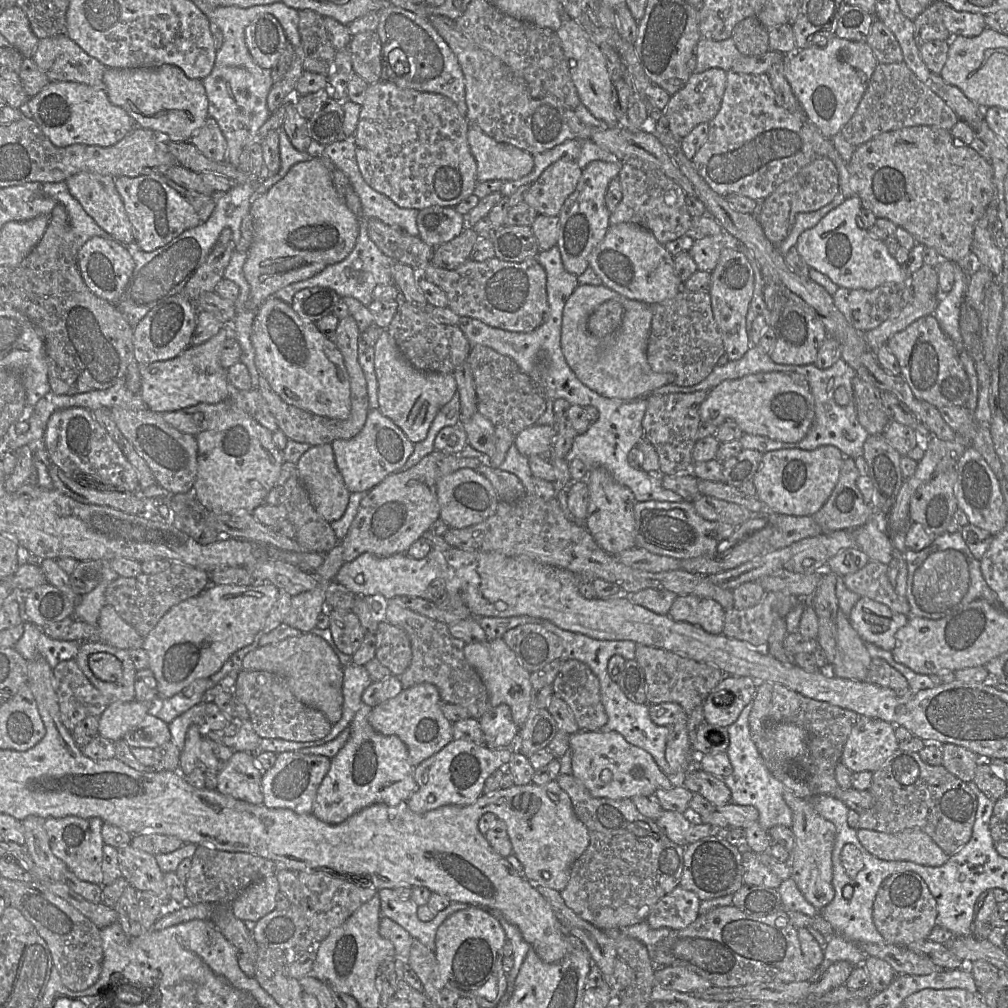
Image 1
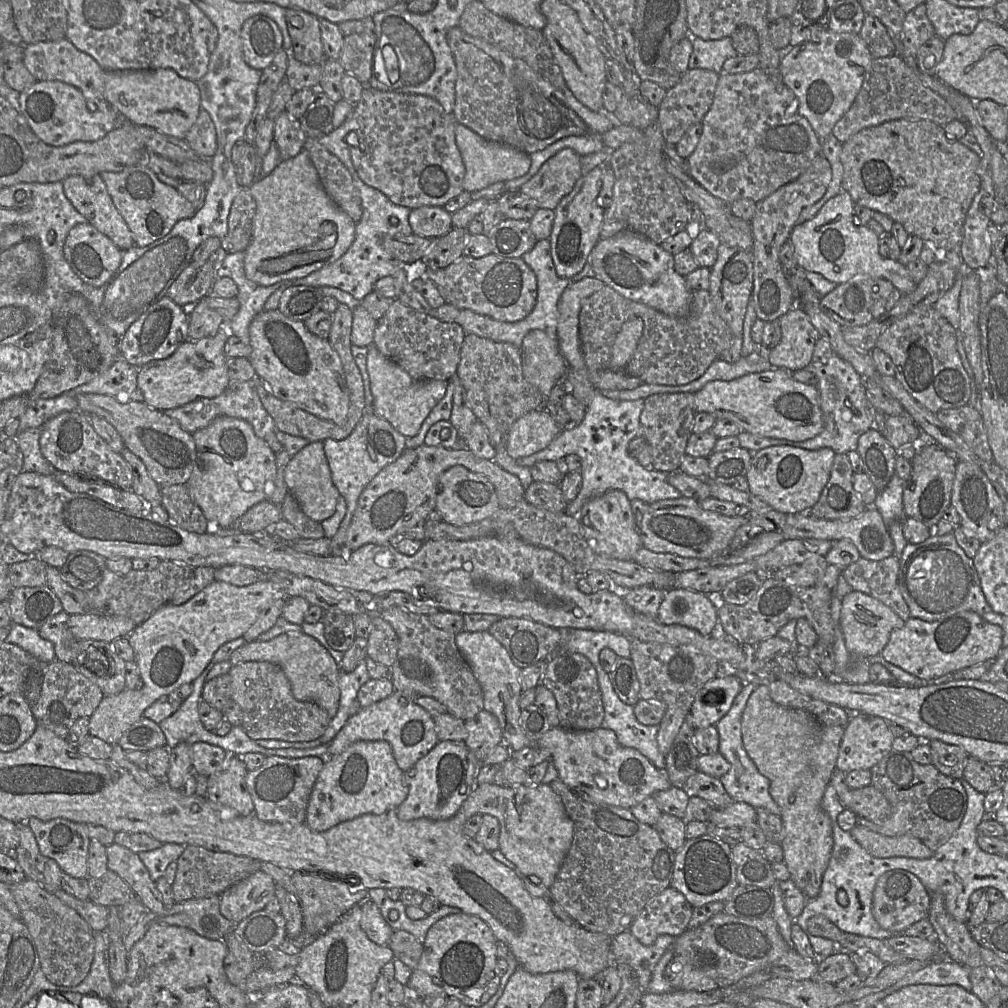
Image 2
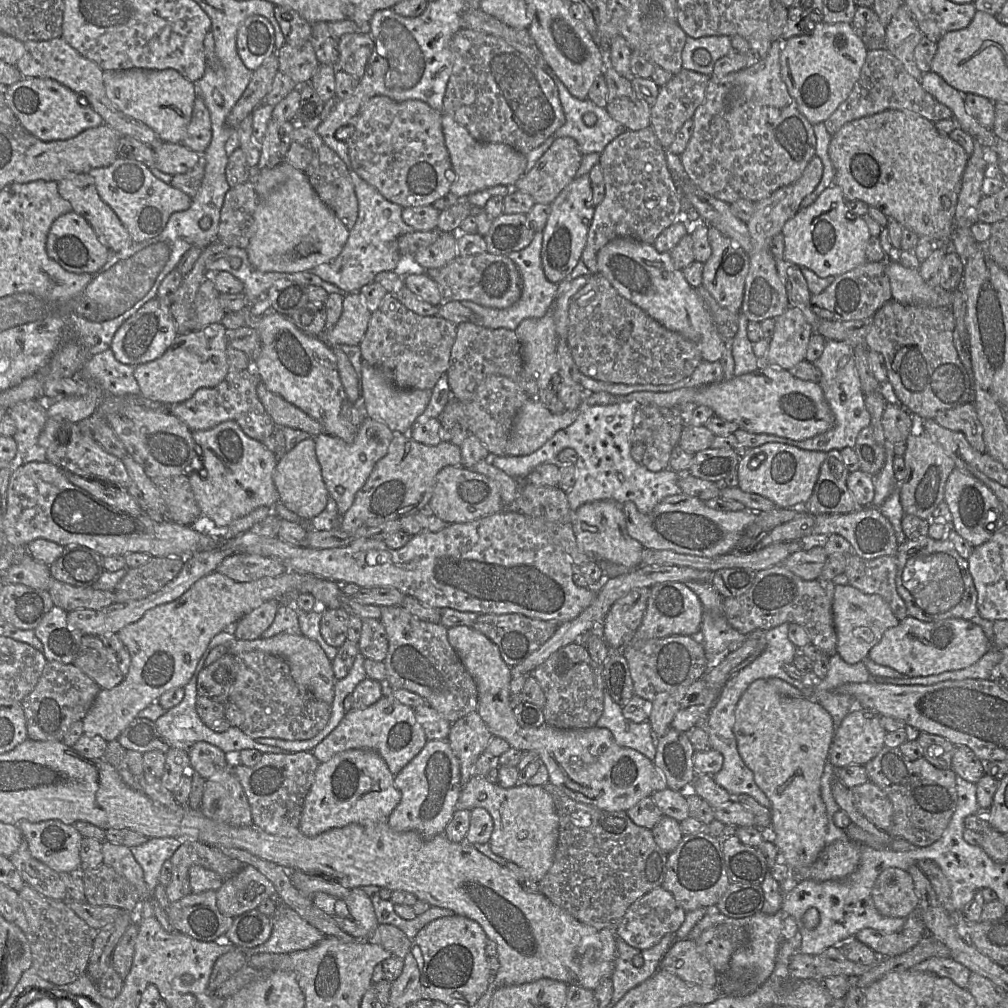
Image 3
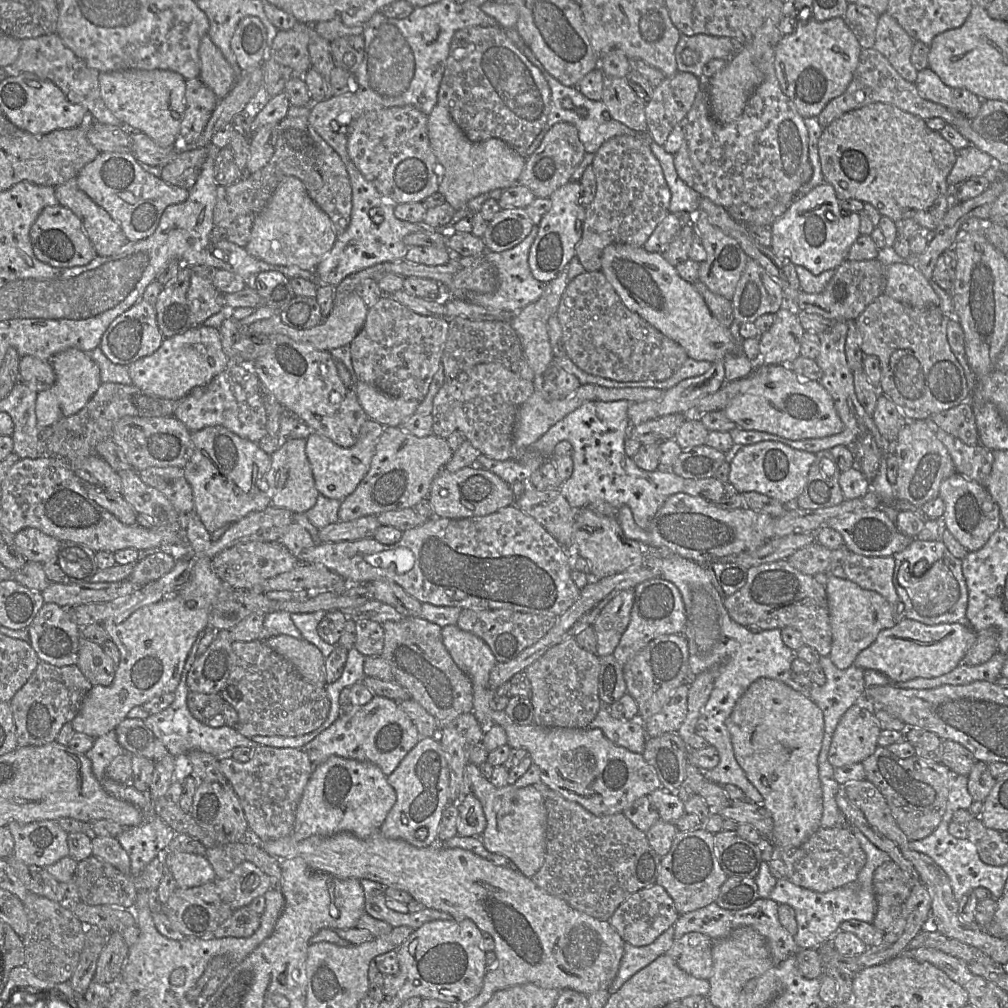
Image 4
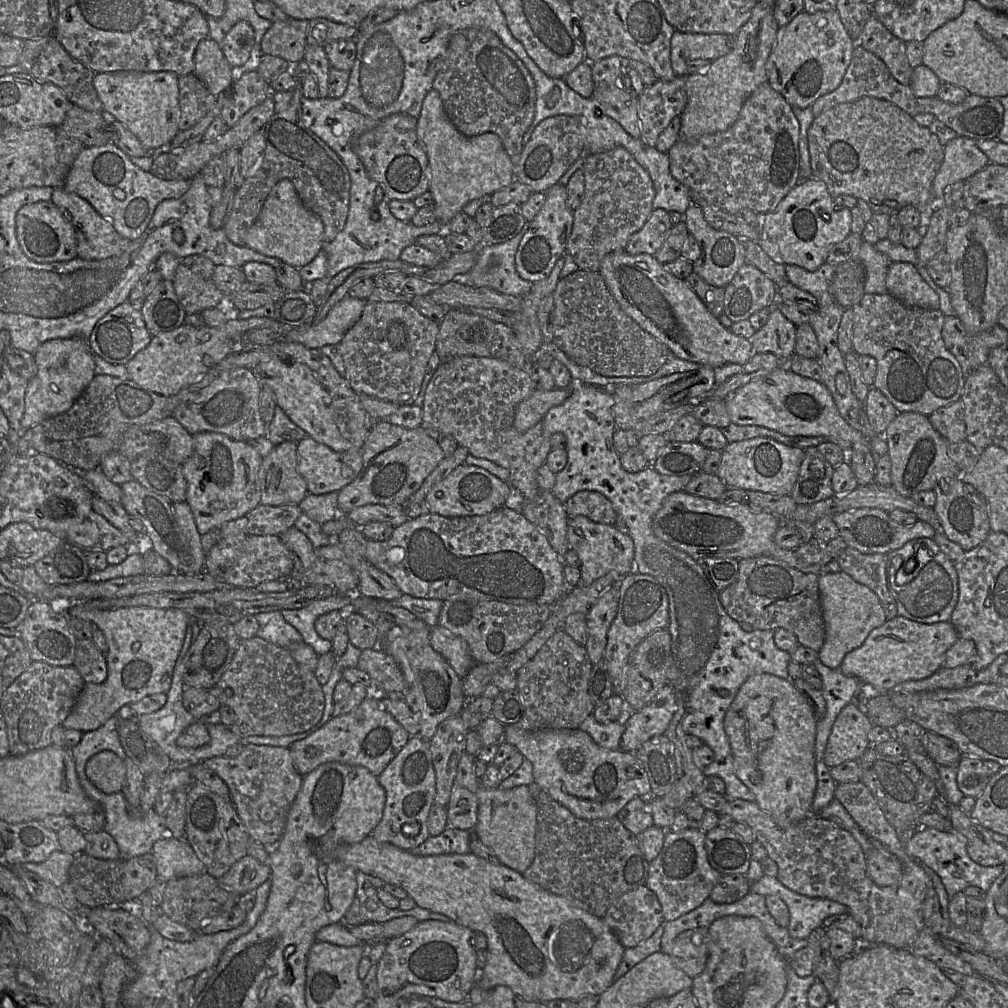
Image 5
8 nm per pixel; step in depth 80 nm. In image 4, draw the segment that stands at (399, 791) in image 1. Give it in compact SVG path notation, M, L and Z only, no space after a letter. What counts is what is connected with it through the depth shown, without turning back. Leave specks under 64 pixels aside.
M331 756L314 766L297 807L292 836L304 840L311 836L349 832L366 839L379 830L396 799L394 788L377 765Z

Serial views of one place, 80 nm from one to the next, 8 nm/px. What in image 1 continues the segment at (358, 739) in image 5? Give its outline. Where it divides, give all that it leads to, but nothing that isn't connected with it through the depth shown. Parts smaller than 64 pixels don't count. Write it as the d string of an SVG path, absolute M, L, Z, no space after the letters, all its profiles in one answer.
M417 684L374 706L369 715L369 723L383 735L398 736L407 746L410 763L416 767L453 740L453 722L444 716L441 702L443 701L435 685Z

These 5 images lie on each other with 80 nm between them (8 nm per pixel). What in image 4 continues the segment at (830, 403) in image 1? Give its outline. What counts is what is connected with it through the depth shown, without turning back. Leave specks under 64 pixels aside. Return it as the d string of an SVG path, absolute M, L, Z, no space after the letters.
M834 321L833 325L827 331L817 334L820 339L821 347L820 352L815 359L817 365L822 370L822 377L818 382L827 390L827 392L832 397L837 414L844 425L843 431L838 434L823 438L795 441L766 432L749 431L743 430L740 427L736 427L728 432L731 435L735 445L740 448L745 445L756 444L762 441L776 441L786 444L794 449L799 449L801 451L811 453L817 453L822 450L830 450L835 446L843 445L847 446L854 455L854 442L861 434L869 432L867 432L864 428L863 421L864 416L866 415L866 411L864 410L856 396L853 371L848 366L845 354L847 331L848 327L845 321Z

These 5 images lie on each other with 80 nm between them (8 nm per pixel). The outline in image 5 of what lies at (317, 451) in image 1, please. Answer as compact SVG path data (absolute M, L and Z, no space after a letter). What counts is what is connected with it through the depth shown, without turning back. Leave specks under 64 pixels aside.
M284 441L263 458L257 478L261 503L278 506L299 505L309 493L297 467L297 442Z

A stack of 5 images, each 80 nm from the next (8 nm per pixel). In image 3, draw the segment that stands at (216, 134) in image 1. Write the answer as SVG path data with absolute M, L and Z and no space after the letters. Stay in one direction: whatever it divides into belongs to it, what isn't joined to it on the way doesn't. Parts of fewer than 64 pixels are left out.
M198 95L194 101L192 117L187 127L183 145L203 155L212 139L210 113Z

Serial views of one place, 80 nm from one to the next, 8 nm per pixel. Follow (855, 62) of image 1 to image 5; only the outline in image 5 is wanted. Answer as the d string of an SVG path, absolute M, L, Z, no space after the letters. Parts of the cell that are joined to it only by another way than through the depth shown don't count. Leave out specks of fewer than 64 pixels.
M836 9L813 14L802 11L777 31L775 45L766 63L768 83L791 107L801 109L811 107L820 97L839 87L851 62L854 48L855 41L845 29Z

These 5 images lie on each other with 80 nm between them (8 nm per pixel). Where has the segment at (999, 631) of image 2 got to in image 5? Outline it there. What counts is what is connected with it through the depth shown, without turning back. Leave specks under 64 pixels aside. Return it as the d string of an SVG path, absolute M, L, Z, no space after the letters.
M898 615L873 629L860 647L846 654L839 670L844 675L857 678L870 691L891 692L904 681L927 678L937 672L943 666L947 651L959 638L949 621L924 624Z

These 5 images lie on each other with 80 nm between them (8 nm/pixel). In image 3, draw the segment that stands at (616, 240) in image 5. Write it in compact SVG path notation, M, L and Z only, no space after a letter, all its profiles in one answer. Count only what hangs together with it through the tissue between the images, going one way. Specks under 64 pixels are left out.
M651 126L638 131L626 130L613 139L600 156L605 197L595 206L581 260L591 273L598 272L597 254L611 240L632 238L652 244L660 233L680 221L681 191L676 186L666 160L666 149Z

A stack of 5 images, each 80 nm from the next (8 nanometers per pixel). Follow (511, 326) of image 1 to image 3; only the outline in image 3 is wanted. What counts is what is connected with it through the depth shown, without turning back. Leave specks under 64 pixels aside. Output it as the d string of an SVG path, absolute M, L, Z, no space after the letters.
M488 251L469 256L457 256L441 268L427 270L428 276L440 287L444 301L471 301L479 305L505 309L521 296L522 280L518 267L507 256Z

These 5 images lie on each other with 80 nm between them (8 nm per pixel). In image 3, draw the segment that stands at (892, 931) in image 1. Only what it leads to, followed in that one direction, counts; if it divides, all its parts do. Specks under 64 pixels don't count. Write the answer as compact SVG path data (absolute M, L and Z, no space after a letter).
M900 868L883 870L872 890L877 911L886 917L907 918L919 906L911 875Z

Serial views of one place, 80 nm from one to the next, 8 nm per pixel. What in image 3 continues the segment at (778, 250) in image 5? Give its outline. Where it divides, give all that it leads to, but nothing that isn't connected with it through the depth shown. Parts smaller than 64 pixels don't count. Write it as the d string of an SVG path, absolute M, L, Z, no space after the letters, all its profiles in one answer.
M832 184L810 206L801 208L782 229L783 259L810 269L820 278L836 277L868 262L866 248L872 235L863 218L848 211L846 202L841 188Z

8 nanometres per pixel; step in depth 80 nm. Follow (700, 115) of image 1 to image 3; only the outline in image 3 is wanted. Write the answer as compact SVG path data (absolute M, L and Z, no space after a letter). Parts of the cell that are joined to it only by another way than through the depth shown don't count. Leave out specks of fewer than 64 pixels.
M682 69L660 87L656 102L651 106L651 124L662 146L668 148L684 123L692 120L696 109L703 103L710 76Z

